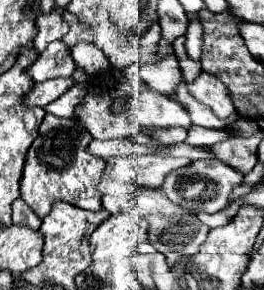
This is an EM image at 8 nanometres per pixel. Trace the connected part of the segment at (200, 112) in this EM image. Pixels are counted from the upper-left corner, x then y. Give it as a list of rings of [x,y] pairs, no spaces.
[[[182,82],[182,84],[178,86],[174,98],[176,98],[178,102],[182,102],[182,104],[188,108],[190,118],[192,118],[192,124],[206,126],[206,128],[224,128],[224,126],[230,126],[232,122],[238,120],[238,118],[228,118],[228,120],[220,120],[220,118],[216,118],[216,116],[208,110],[208,106],[196,102],[196,100],[188,94],[188,90],[186,90],[186,82]]]

